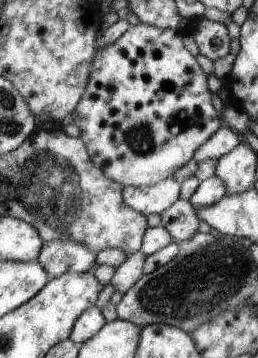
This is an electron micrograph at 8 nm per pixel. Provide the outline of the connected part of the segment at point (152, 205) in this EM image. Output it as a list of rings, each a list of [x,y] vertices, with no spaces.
[[[173,177],[153,186],[124,186],[124,201],[133,210],[144,214],[161,214],[180,196],[181,186]]]

